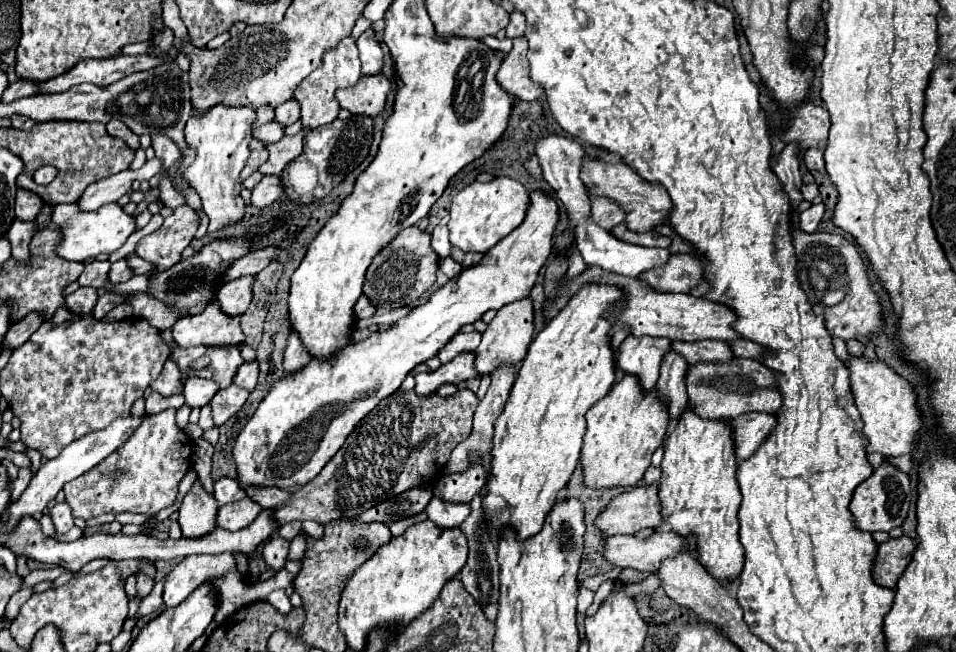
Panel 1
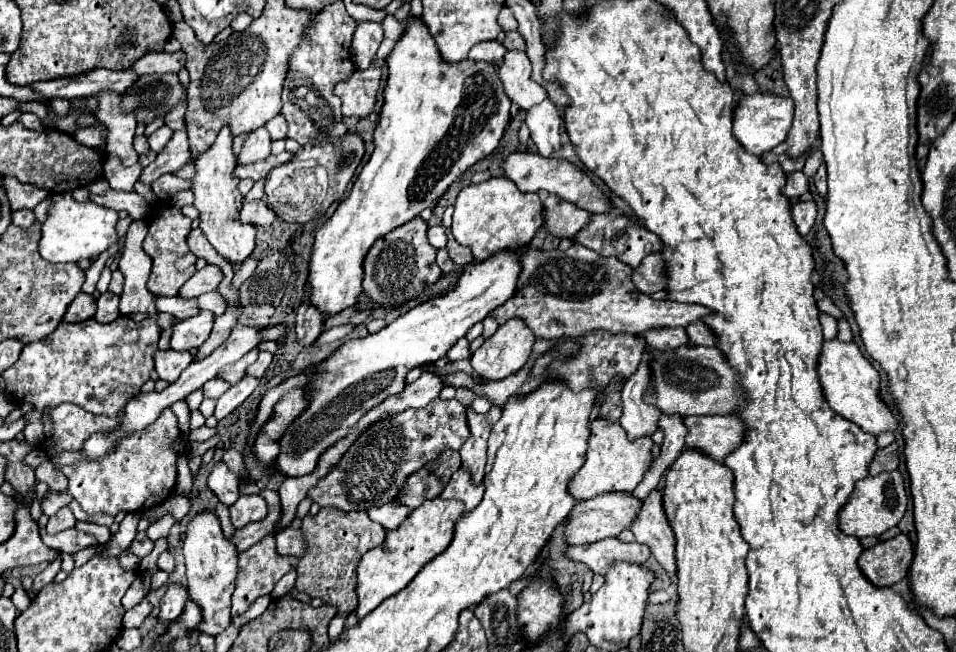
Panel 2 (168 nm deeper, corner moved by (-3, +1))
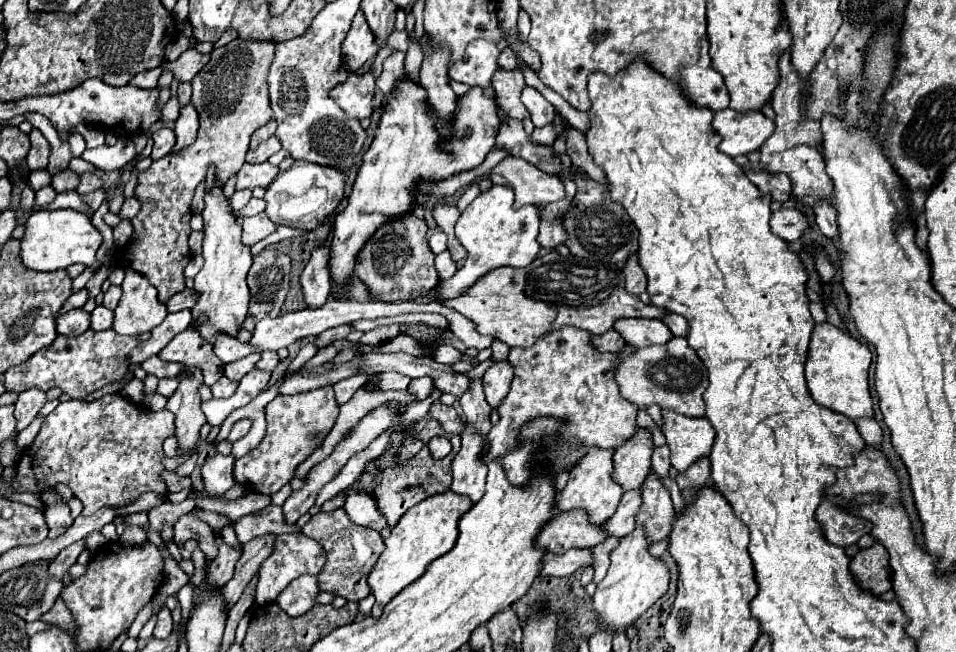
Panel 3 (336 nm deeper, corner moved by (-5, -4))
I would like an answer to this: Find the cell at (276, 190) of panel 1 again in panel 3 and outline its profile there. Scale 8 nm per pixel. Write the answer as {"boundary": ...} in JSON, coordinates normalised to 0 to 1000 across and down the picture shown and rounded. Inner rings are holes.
{"boundary":[[[277,327],[254,336],[254,373],[256,376],[267,376],[269,370],[277,367],[286,354],[288,354],[288,342],[283,342]]]}

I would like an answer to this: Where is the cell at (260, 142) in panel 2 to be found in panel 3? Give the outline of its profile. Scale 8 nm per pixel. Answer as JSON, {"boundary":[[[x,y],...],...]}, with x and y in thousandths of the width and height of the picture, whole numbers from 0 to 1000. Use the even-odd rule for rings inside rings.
{"boundary":[[[283,186],[283,189],[275,192],[271,201],[267,201],[267,207],[263,210],[263,229],[269,229],[273,219],[277,219],[281,210],[286,210],[288,198],[290,198],[290,189]]]}

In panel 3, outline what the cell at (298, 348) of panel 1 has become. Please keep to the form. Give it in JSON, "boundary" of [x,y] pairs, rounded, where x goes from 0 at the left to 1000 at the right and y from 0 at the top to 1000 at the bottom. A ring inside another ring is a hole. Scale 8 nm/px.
{"boundary":[[[332,379],[315,422],[315,440],[323,474],[334,474],[346,456],[346,425],[342,403],[344,403],[344,382]]]}

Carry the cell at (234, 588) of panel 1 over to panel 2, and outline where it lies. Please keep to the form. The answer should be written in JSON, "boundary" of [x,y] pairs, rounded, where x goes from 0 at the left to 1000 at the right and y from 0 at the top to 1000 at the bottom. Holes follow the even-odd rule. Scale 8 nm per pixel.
{"boundary":[[[210,785],[198,804],[196,825],[191,831],[191,850],[194,850],[194,865],[196,865],[198,920],[202,920],[212,939],[208,969],[227,975],[240,960],[243,951],[242,917],[248,883],[248,847],[244,834],[233,822],[229,798],[223,785]],[[210,862],[212,862],[212,877],[210,877]]]}

